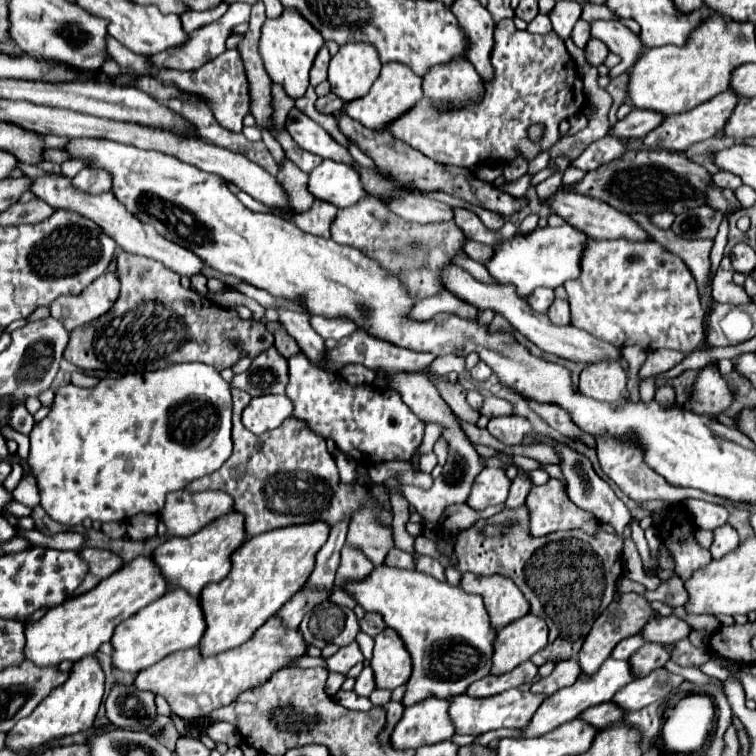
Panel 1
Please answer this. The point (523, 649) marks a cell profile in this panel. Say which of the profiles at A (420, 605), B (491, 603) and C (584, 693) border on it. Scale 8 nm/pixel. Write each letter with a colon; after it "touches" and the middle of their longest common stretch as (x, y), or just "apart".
A: touches (492, 652)
B: touches (513, 620)
C: apart

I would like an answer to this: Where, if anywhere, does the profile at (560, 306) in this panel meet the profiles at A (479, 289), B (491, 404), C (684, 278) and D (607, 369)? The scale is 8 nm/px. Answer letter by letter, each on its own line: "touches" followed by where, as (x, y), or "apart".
A: touches (555, 324)
B: apart
C: touches (569, 303)
D: apart

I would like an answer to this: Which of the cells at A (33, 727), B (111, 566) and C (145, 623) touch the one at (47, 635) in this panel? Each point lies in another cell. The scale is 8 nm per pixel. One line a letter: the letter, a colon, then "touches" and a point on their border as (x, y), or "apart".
A: touches (84, 656)
B: touches (101, 581)
C: touches (136, 612)

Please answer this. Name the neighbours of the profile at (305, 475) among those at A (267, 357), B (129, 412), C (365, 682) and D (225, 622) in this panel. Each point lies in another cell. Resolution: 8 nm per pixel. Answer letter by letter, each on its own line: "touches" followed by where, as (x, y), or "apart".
A: touches (242, 390)
B: touches (231, 440)
C: apart
D: touches (292, 525)

